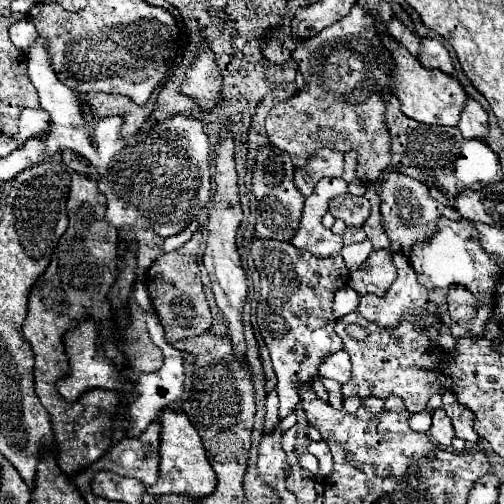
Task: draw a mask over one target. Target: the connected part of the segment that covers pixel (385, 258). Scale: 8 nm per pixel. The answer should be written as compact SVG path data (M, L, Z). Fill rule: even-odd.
M374 249L366 259L366 269L358 269L350 275L350 285L360 293L384 295L396 279L396 267L388 249Z

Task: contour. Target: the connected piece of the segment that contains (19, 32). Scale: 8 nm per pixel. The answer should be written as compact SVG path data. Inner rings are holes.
M22 19L10 27L10 39L16 45L16 49L20 49L20 53L28 53L28 49L32 47L32 41L36 41L36 37L38 37L36 27L28 19Z

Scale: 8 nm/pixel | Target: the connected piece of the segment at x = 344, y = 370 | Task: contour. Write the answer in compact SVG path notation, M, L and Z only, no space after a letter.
M338 351L330 355L322 365L320 365L320 377L334 379L338 383L348 383L350 377L350 357L344 351Z

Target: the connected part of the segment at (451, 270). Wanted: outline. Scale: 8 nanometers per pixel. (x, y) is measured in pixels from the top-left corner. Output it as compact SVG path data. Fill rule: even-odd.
M442 217L438 221L438 233L432 239L424 241L422 245L414 245L412 247L410 263L412 263L418 279L420 279L420 285L424 285L428 289L428 297L436 305L438 305L438 301L444 303L440 297L446 295L446 289L452 283L464 285L466 289L470 289L478 297L478 301L480 301L476 323L470 329L464 329L464 327L458 327L458 325L450 325L452 337L454 339L460 339L460 337L480 339L480 337L484 337L484 329L488 327L492 311L494 311L494 283L496 283L496 279L500 279L502 271L500 271L496 259L492 255L488 255L480 247L478 233L472 227L472 223L464 221L464 219L462 221L450 221L450 219Z

